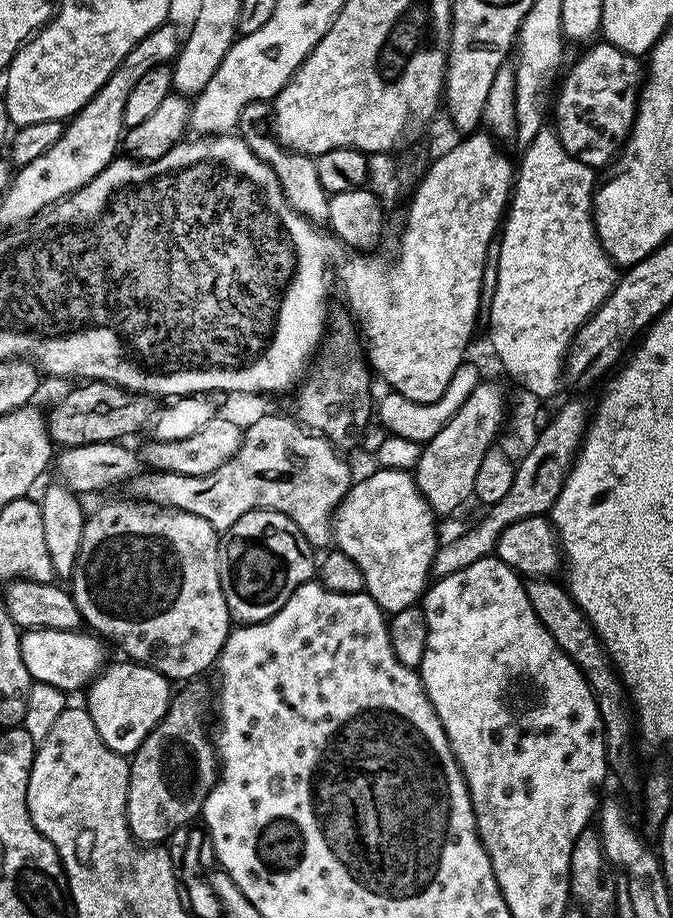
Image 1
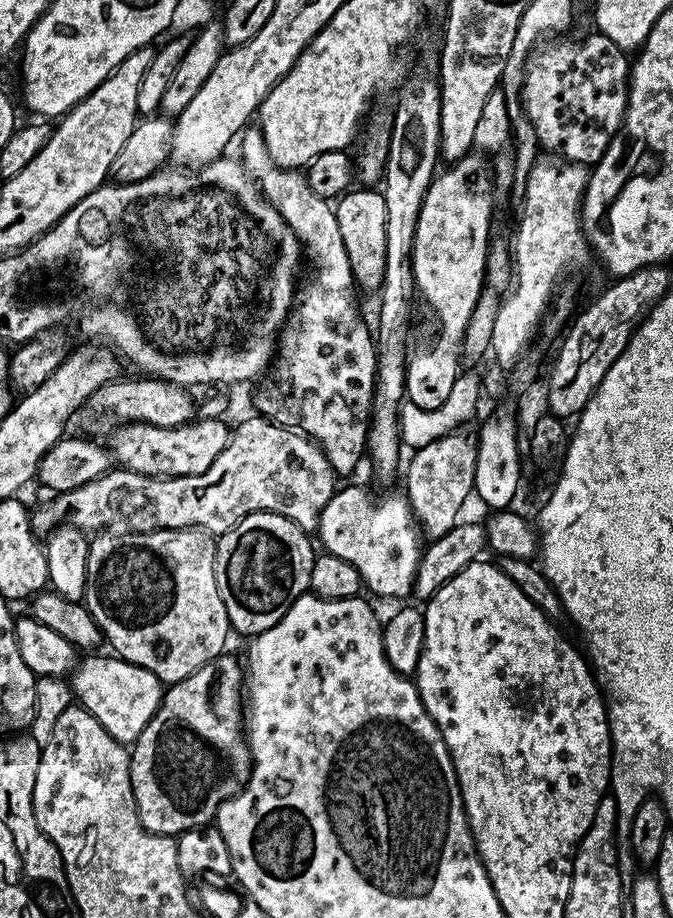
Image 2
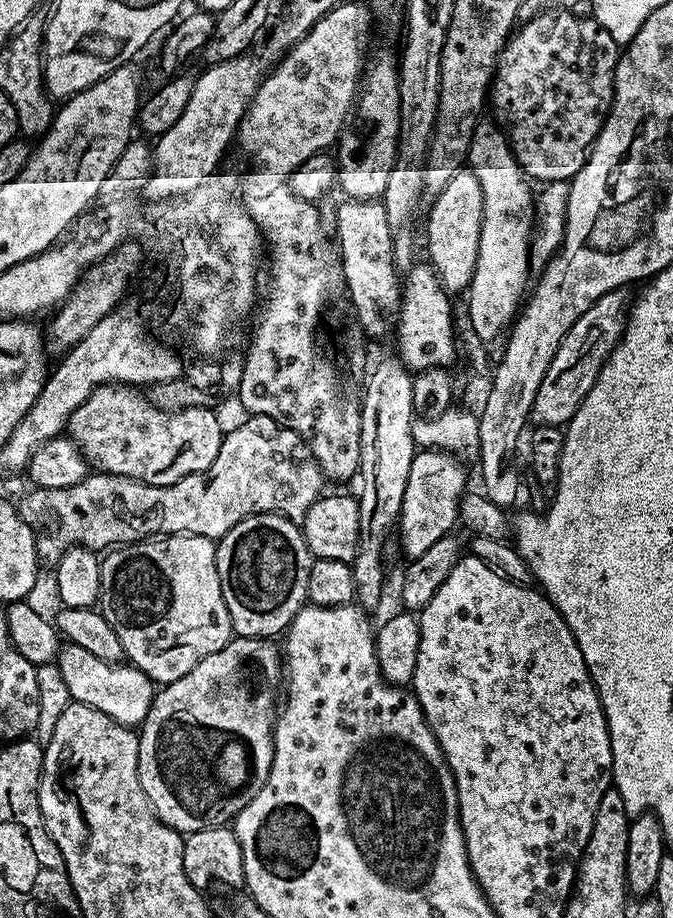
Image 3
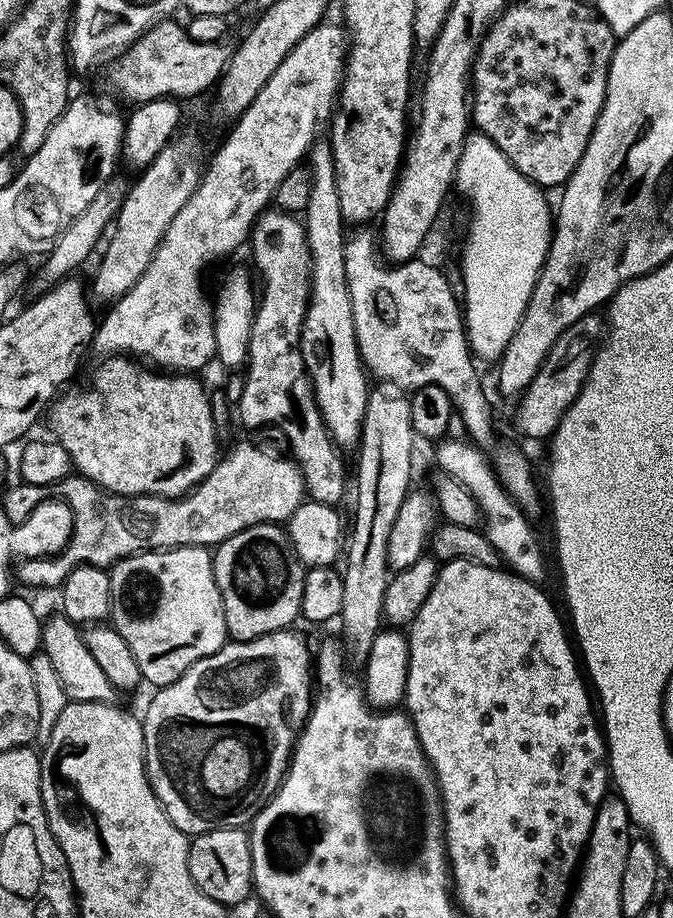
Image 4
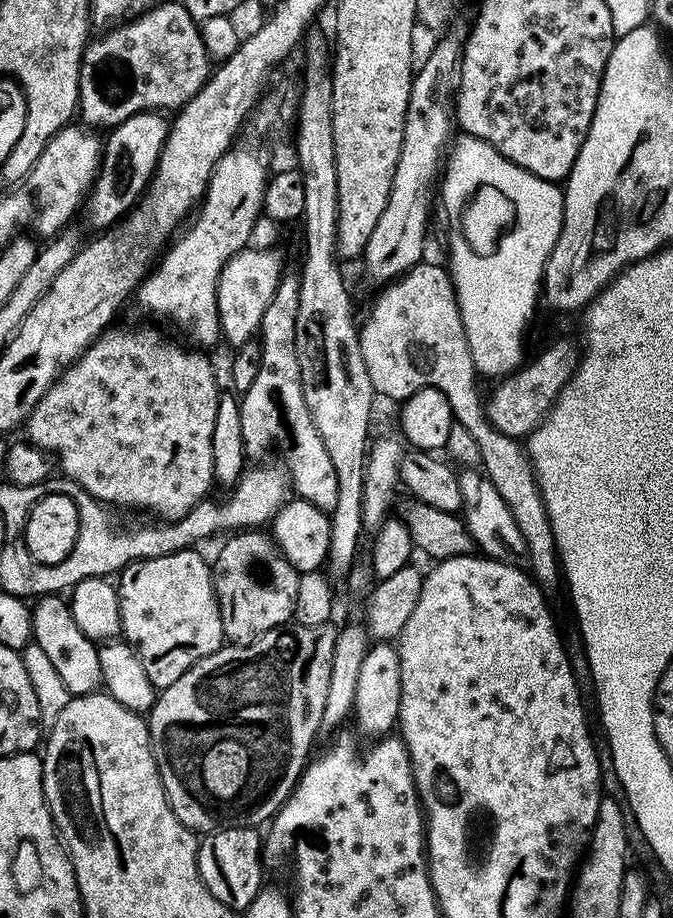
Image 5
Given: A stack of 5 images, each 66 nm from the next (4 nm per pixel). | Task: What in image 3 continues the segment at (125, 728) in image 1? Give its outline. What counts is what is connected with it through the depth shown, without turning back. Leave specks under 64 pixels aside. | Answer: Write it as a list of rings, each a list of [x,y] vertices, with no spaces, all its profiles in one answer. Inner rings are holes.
[[[70,643],[61,647],[54,662],[58,670],[62,670],[62,678],[75,703],[102,710],[102,714],[109,716],[116,724],[139,726],[144,723],[154,695],[154,682],[145,672],[124,662],[107,664],[102,658],[82,650],[82,646]]]

